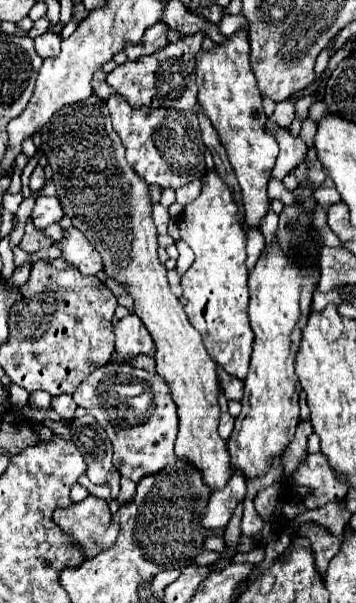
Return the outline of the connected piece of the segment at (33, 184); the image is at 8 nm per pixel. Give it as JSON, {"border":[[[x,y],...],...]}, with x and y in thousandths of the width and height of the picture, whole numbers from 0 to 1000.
{"border":[[[98,277],[98,284],[87,287],[87,297],[81,297],[81,313],[87,313],[87,320],[110,320],[121,310],[126,310],[126,303],[132,303],[132,297],[126,297],[126,290],[121,290],[121,277]]]}

